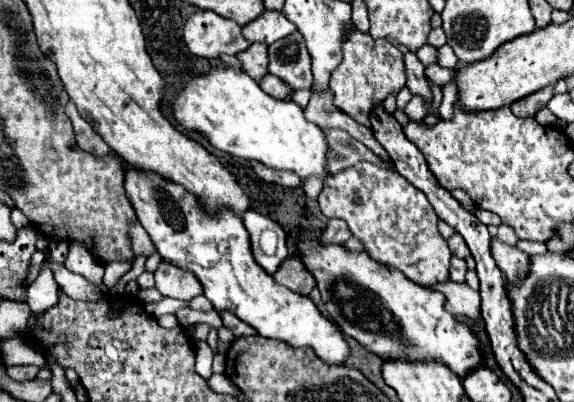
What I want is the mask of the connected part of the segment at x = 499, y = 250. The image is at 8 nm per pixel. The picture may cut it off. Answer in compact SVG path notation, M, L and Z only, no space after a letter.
M492 238L492 258L496 260L502 274L506 274L506 280L512 284L518 284L528 276L528 264L530 256L520 252L516 246L508 246Z

